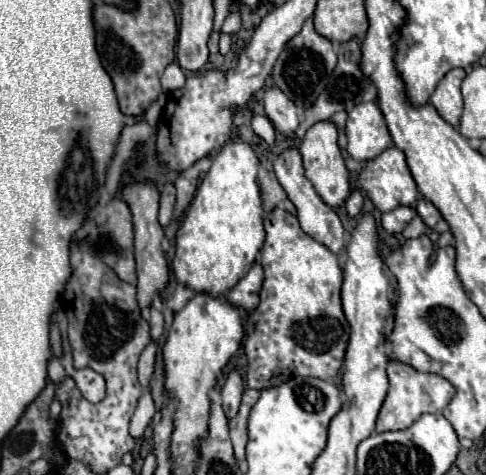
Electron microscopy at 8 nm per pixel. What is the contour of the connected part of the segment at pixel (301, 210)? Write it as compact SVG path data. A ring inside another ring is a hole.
M286 148L280 156L274 158L274 172L276 172L276 178L282 184L282 188L288 192L288 198L294 202L294 206L298 210L298 222L300 222L302 230L308 236L312 236L314 240L318 240L320 244L328 246L334 254L340 254L346 246L344 244L344 228L342 228L336 212L328 204L322 202L322 198L312 188L310 180L304 176L304 166L302 166L300 152L296 148Z

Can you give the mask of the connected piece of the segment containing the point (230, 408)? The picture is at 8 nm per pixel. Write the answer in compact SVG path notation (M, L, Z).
M234 370L234 372L230 372L230 376L228 376L228 380L226 380L224 388L222 388L222 410L224 410L228 420L232 420L238 414L242 392L244 392L242 376Z

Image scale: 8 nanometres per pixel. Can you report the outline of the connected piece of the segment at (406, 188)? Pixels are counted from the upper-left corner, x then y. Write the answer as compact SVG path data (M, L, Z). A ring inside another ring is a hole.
M388 148L384 150L380 156L376 156L374 160L368 160L364 164L364 168L358 172L358 188L362 192L366 192L366 196L372 200L372 204L380 210L380 212L390 212L398 206L412 206L412 202L418 196L416 190L416 182L408 170L408 164L404 160L404 154L398 148Z

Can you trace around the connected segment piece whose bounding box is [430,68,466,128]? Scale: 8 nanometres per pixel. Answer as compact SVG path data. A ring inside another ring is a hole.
M462 68L450 70L440 84L436 86L434 94L430 96L430 104L438 110L438 114L454 128L458 128L460 114L462 114L462 96L460 96L460 84L464 80L466 72Z

